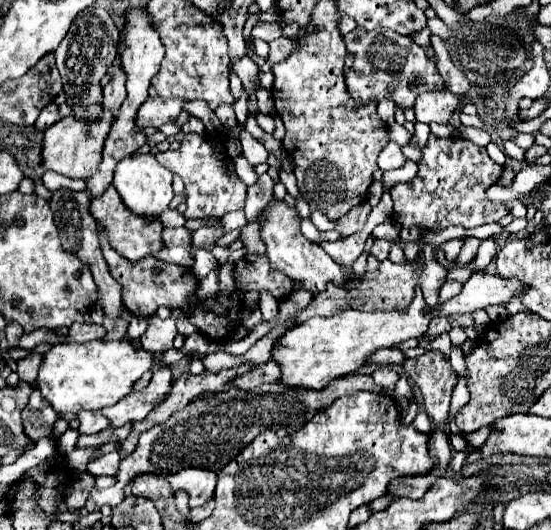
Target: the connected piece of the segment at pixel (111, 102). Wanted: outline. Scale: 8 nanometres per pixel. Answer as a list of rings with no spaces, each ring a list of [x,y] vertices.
[[[115,61],[115,63],[109,67],[109,75],[111,75],[113,79],[111,79],[111,83],[107,83],[105,89],[103,89],[103,105],[105,105],[107,111],[111,111],[113,121],[115,121],[117,115],[119,115],[119,107],[121,107],[121,103],[123,103],[125,97],[127,97],[127,91],[125,91],[125,73],[123,73],[119,61]]]

